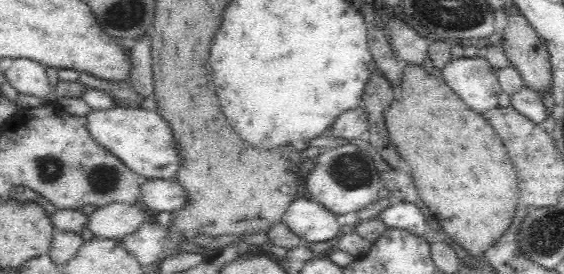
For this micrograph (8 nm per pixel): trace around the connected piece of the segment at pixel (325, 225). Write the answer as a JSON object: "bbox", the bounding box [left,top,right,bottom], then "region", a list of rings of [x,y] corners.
{"bbox":[284,198,341,244],"region":[[[295,198],[286,209],[284,214],[284,224],[297,234],[306,244],[313,244],[329,241],[334,238],[341,228],[341,225],[336,221],[337,214],[330,212],[323,204],[318,203],[312,198]]]}

